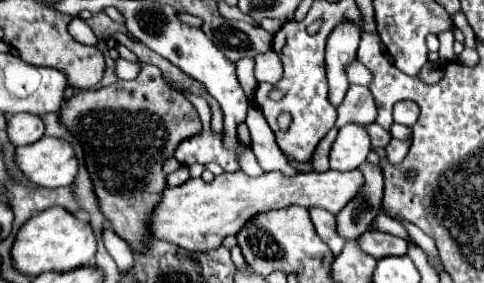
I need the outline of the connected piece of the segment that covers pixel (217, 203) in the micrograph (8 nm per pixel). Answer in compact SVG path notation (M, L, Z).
M358 168L348 172L328 170L322 174L300 172L292 178L282 176L280 172L268 172L258 178L250 178L244 172L222 172L212 182L190 178L180 186L164 188L162 200L148 220L148 232L152 238L172 242L190 252L206 252L218 248L226 236L236 234L254 214L264 210L298 204L304 208L324 208L336 214L356 196L356 192L360 192L360 184L364 184L364 174Z

